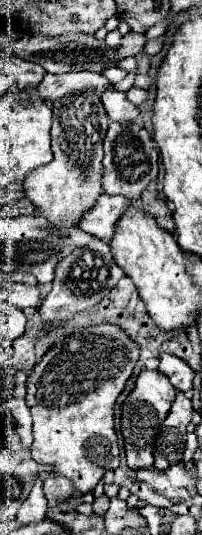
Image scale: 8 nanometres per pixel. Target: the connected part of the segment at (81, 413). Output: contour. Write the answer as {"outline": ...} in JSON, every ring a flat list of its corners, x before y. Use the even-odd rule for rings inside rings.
{"outline":[[101,323,63,337,35,363,31,375,27,377,25,399,33,417,31,455,41,465,53,465,55,473,71,479,81,493,93,491,105,471,119,467,119,439,113,427,113,407,119,393,125,389,137,361,139,345,131,341,121,327]]}

